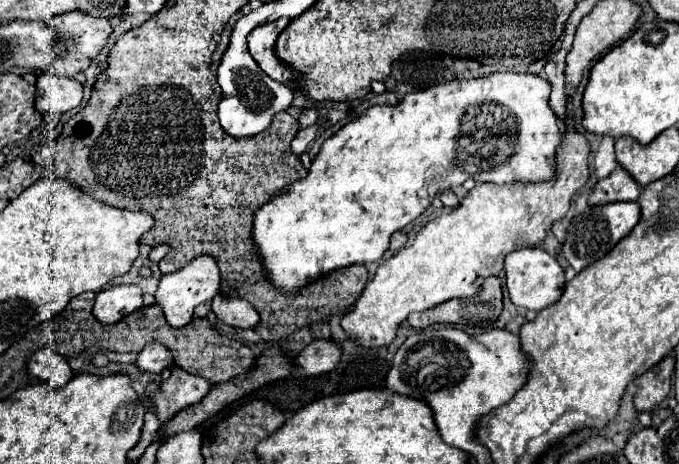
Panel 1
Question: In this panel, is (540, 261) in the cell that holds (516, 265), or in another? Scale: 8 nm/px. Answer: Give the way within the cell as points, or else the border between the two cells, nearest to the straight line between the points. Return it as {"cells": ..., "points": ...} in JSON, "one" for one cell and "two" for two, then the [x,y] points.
{"cells":"one","points":[[528,258]]}

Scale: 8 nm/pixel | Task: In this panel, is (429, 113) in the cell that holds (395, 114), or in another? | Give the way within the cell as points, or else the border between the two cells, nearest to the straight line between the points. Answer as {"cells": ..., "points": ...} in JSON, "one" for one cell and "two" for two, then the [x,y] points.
{"cells":"one","points":[[397,115]]}

